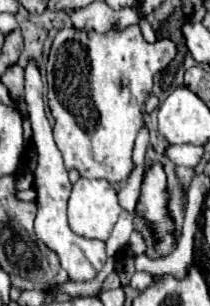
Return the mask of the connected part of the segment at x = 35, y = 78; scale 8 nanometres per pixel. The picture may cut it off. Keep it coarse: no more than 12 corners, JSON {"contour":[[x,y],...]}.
{"contour":[[37,66],[25,68],[25,100],[37,152],[35,234],[71,280],[93,280],[103,240],[67,222],[67,178],[43,106]]}

